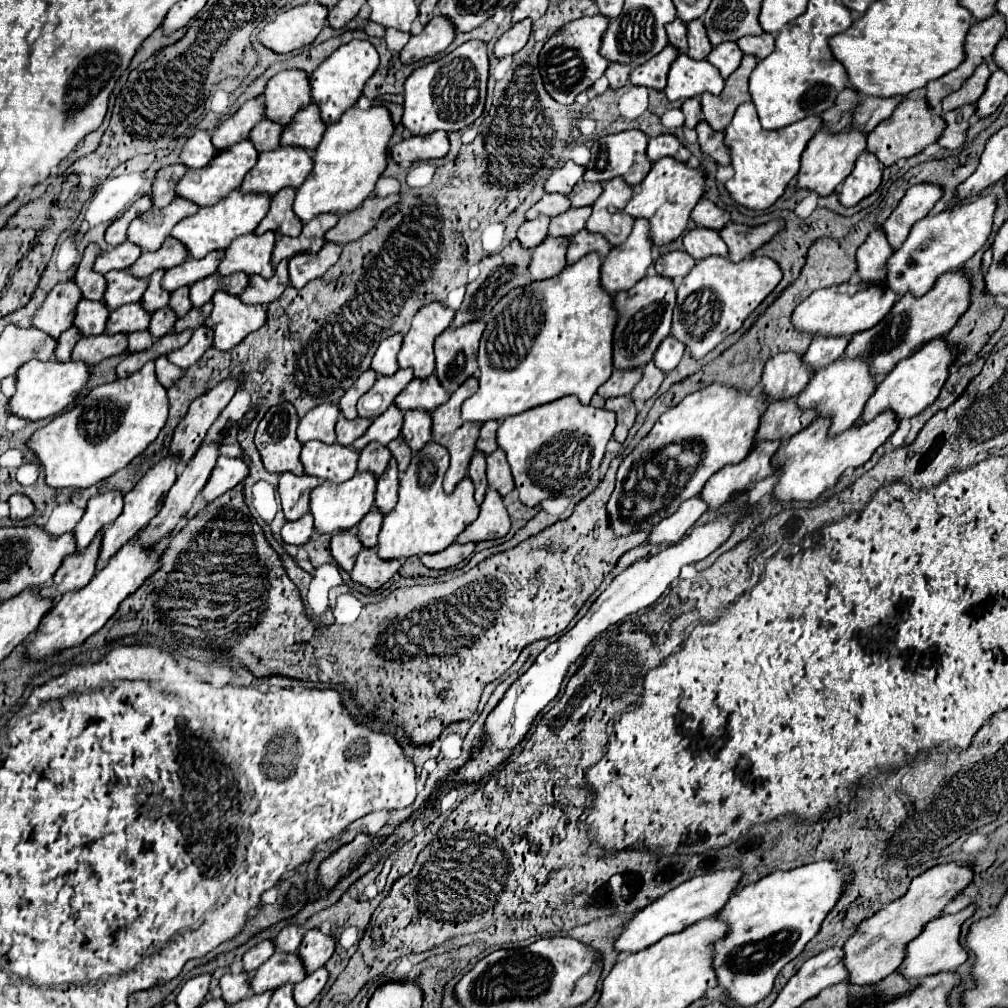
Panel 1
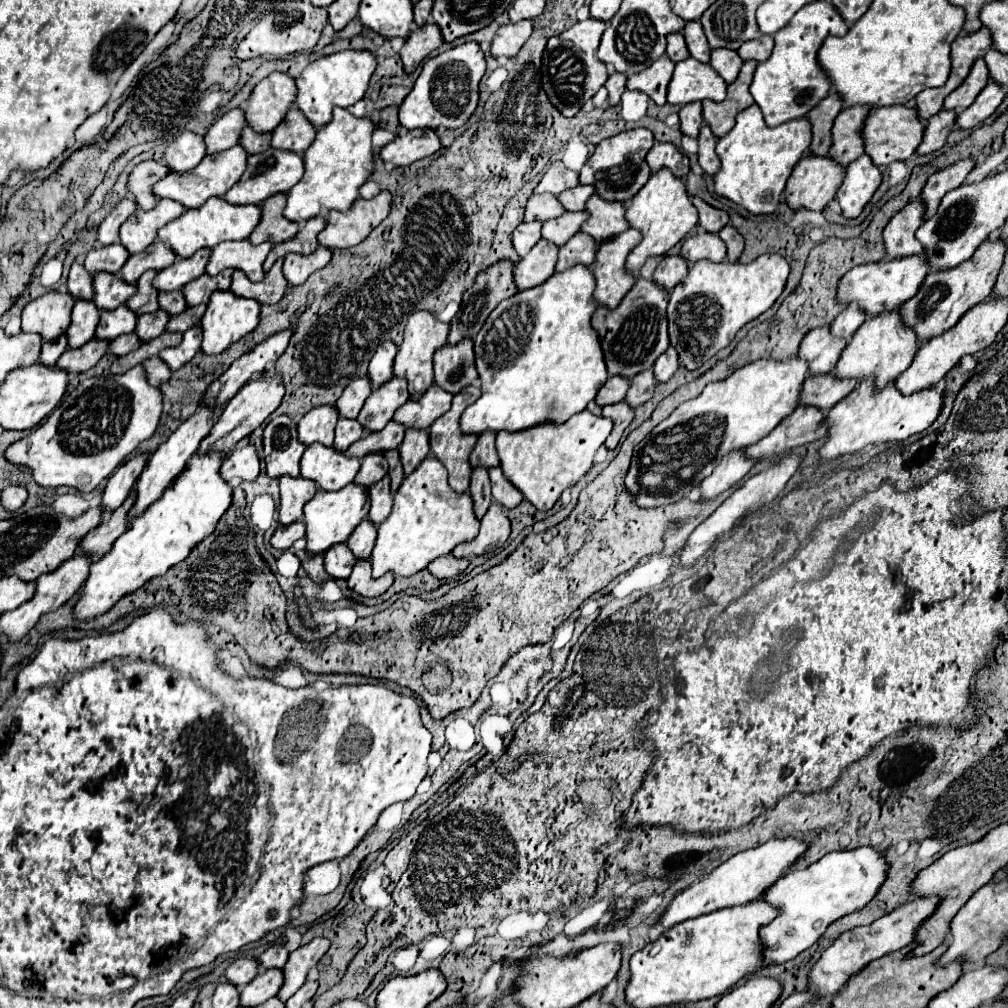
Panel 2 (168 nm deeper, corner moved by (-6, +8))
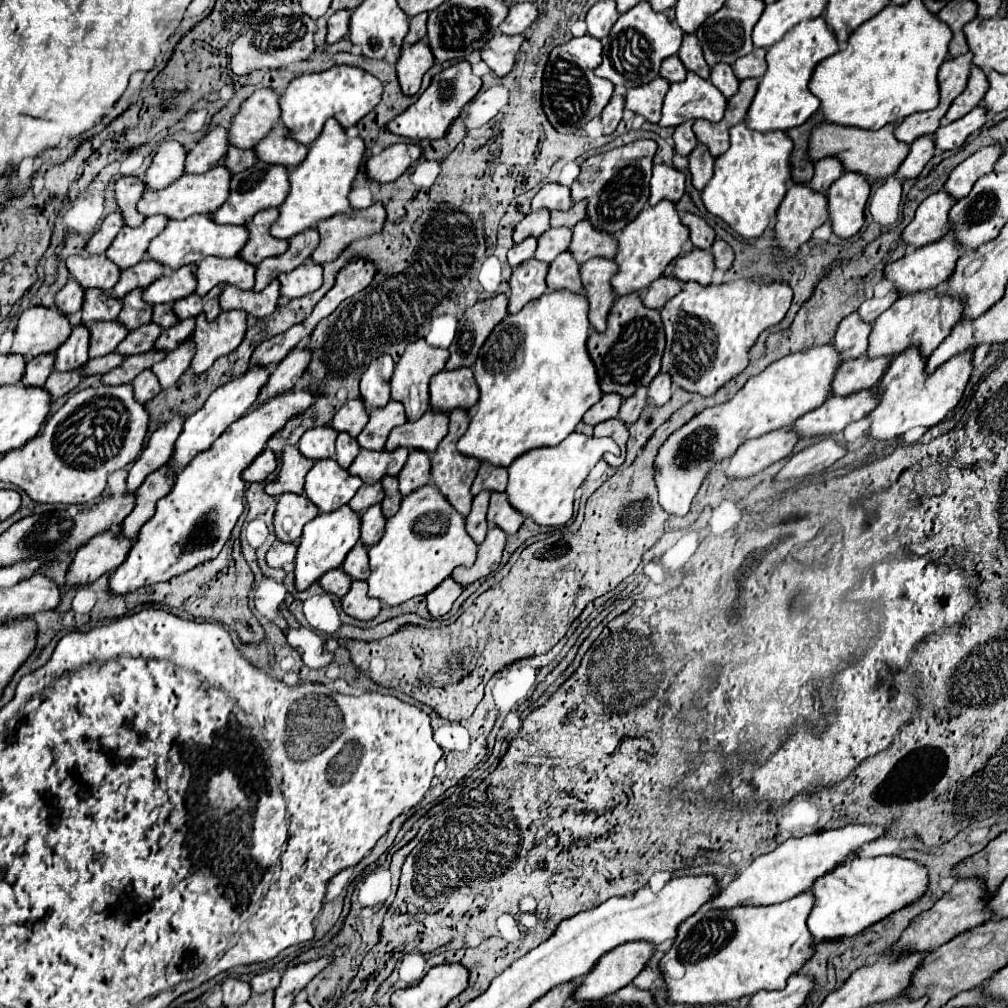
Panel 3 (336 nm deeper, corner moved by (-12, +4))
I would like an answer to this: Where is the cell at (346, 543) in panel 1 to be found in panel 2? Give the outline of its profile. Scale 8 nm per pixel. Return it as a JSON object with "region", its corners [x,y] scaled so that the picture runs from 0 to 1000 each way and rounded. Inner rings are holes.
{"region":[[[333,540],[329,548],[321,550],[321,565],[327,573],[345,573],[351,560],[353,556],[349,556],[349,548],[345,548],[343,540]]]}

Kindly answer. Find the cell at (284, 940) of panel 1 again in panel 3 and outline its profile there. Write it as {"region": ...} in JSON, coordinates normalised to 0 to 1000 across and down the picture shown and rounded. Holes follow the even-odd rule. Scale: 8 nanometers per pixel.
{"region":[[[264,962],[264,964],[256,966],[256,968],[252,968],[248,972],[248,978],[250,978],[250,982],[254,986],[258,986],[258,984],[264,984],[268,980],[274,980],[278,976],[278,972],[280,972],[280,964],[278,962]]]}

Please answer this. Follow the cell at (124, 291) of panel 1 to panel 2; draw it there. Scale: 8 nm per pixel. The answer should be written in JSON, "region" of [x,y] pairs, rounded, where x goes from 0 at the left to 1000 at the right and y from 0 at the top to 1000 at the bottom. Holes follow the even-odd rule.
{"region":[[[97,270],[93,274],[93,296],[91,296],[91,300],[95,302],[97,308],[113,308],[113,306],[121,304],[133,290],[135,290],[135,284],[125,282],[115,272]]]}

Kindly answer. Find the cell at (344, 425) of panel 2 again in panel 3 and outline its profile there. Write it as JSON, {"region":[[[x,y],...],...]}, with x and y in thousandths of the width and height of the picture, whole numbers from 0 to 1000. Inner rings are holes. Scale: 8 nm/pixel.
{"region":[[[337,429],[335,431],[335,437],[333,437],[333,458],[339,462],[339,464],[345,464],[349,460],[349,456],[355,452],[357,444],[355,444],[355,438],[353,435],[347,435],[343,429]]]}

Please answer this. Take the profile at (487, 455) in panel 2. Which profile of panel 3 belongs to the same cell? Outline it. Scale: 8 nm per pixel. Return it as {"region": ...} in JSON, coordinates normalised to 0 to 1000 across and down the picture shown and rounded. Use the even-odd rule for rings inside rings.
{"region":[[[476,460],[474,472],[468,480],[468,490],[472,492],[476,486],[494,486],[500,488],[504,478],[504,466],[500,462],[490,462],[490,460]]]}

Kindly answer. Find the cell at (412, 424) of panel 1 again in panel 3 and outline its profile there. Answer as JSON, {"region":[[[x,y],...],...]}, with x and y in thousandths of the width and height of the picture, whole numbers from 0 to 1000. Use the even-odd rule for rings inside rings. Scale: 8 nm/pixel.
{"region":[[[407,448],[405,456],[395,470],[397,476],[397,490],[405,492],[413,484],[427,478],[427,454],[425,448]]]}

